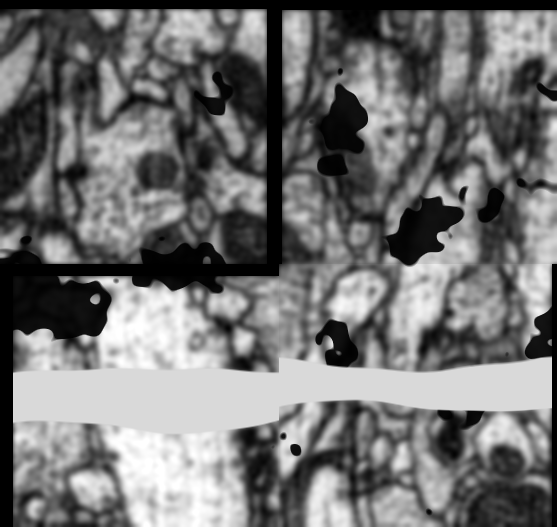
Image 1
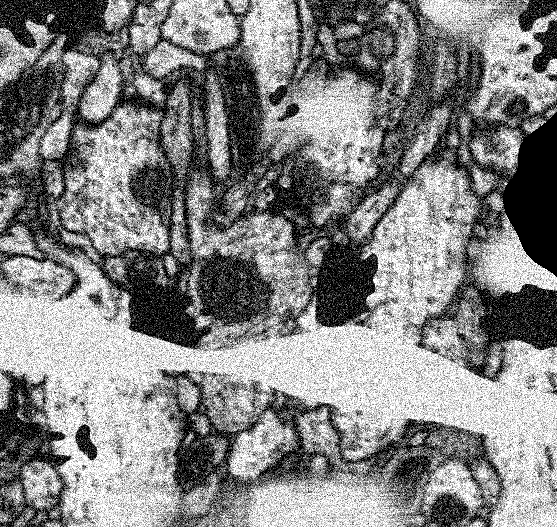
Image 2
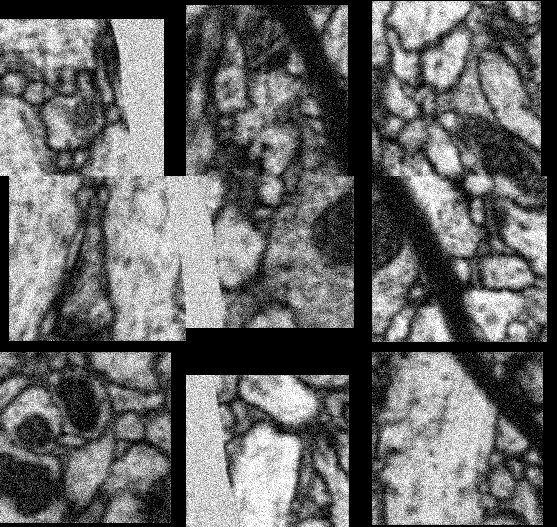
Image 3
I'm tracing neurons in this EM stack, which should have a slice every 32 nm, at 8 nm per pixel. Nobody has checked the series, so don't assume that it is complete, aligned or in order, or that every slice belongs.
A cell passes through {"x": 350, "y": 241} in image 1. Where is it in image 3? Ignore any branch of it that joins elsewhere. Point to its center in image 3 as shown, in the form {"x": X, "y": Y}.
{"x": 272, "y": 189}

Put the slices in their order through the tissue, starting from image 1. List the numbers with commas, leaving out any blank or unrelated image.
1, 2, 3

